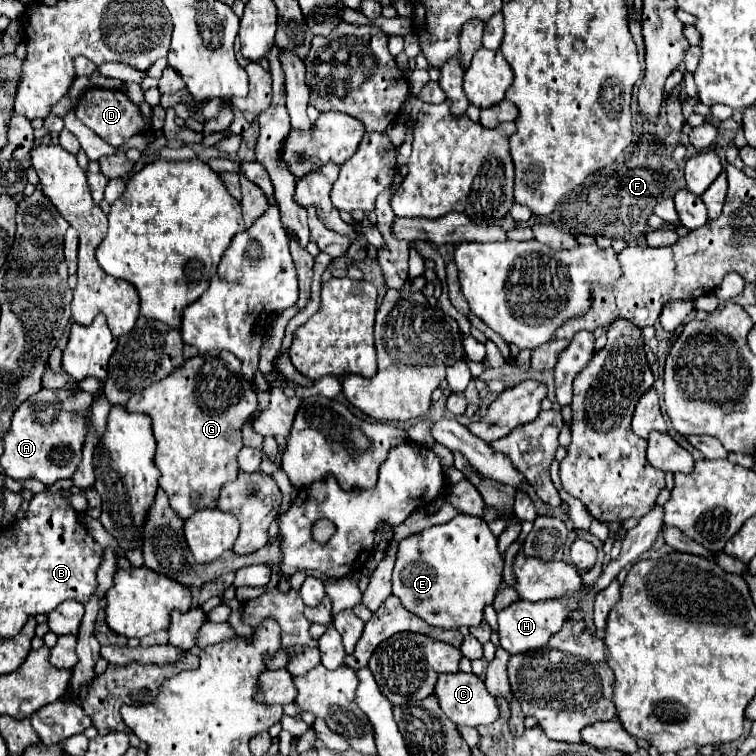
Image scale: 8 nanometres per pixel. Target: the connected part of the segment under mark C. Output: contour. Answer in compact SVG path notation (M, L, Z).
M444 673L434 689L442 711L456 725L490 725L498 717L494 697L486 691L484 681L474 673Z

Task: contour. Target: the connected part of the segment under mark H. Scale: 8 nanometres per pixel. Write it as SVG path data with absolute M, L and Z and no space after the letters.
M580 595L576 599L570 599L568 603L528 603L524 599L514 601L506 609L498 611L498 633L500 633L500 647L506 649L510 655L526 653L532 649L540 649L548 643L548 639L560 631L560 627L566 621L566 615L570 609L578 609Z

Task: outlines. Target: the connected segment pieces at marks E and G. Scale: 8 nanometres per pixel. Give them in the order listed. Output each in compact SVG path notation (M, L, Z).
M460 513L448 523L402 539L398 545L392 595L432 627L480 627L484 607L494 601L500 585L502 555L498 551L498 537L482 517Z
M220 351L220 355L196 355L188 359L180 369L172 371L172 375L160 379L158 383L152 383L142 393L132 395L132 399L126 403L126 407L138 407L140 413L150 415L154 437L158 443L156 451L156 467L160 469L160 487L168 493L172 509L188 519L188 515L194 515L202 509L216 507L216 499L220 495L220 489L228 481L236 481L240 467L236 461L238 451L242 445L242 425L246 419L258 409L256 391L252 389L252 383L242 375L242 363L236 355L230 351Z

